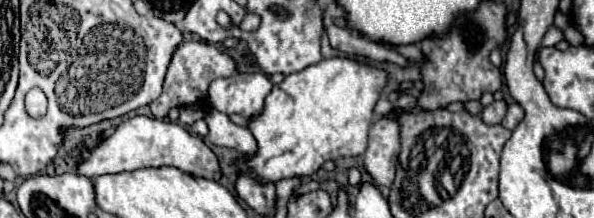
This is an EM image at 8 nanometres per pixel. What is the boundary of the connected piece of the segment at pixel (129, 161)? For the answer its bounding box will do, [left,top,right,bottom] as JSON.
[78,116,222,180]

